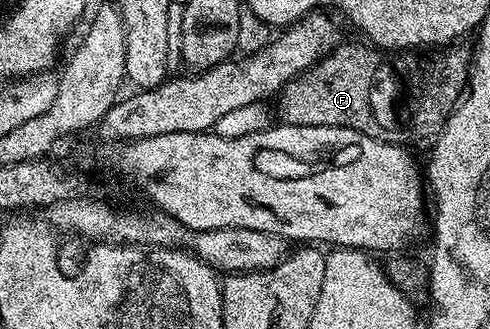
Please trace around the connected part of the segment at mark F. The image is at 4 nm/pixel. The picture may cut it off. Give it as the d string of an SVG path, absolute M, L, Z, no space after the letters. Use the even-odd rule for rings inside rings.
M340 42L335 50L312 65L308 71L289 80L277 96L280 115L278 118L289 125L357 129L357 133L365 133L365 137L373 137L386 143L412 145L411 143L423 143L426 139L427 142L434 141L445 129L448 117L465 94L471 73L472 48L447 45L436 50L432 59L411 59L406 63L403 60L406 58L392 58L380 48L359 42ZM407 67L411 70L411 92L408 95L407 87L403 84L403 74L406 73Z

